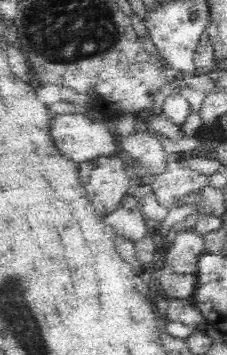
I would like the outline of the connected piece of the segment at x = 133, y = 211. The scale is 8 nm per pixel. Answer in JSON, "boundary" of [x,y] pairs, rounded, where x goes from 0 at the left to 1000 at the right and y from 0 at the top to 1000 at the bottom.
{"boundary":[[[546,549],[529,577],[445,617],[458,617],[454,628],[507,659],[537,662],[573,679],[621,670],[670,642],[670,634],[643,628],[621,597],[621,575],[586,549]]]}

